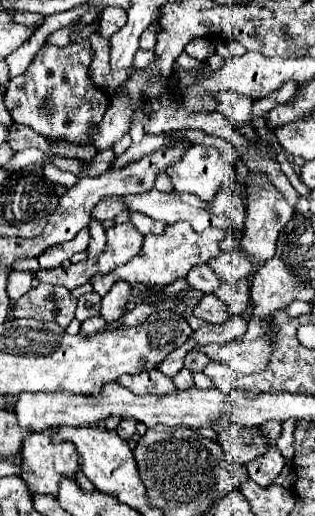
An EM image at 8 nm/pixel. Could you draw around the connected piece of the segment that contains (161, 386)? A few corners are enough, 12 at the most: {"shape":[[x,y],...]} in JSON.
{"shape":[[158,369],[122,375],[118,383],[136,395],[168,395],[172,379]]}

